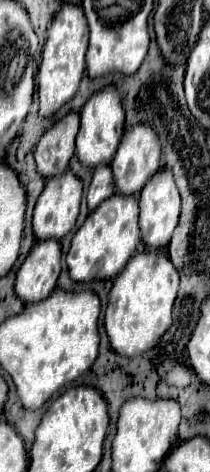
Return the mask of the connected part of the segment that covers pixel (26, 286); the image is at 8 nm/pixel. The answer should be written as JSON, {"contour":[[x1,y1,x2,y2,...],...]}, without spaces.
{"contour":[[40,240,16,272,16,294,22,302,40,302,54,288,60,276,60,242]]}

